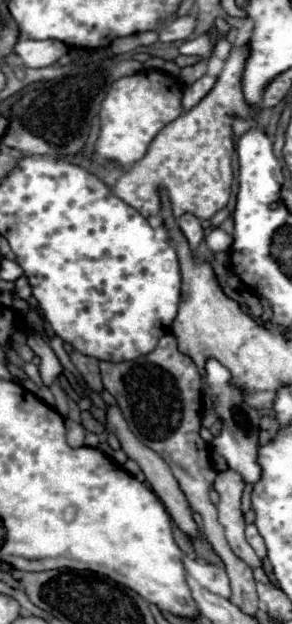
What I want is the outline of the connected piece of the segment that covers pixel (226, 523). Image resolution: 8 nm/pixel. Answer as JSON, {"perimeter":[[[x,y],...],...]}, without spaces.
{"perimeter":[[[227,469],[221,471],[215,479],[215,489],[221,495],[219,499],[219,523],[225,527],[227,541],[233,553],[243,559],[249,567],[261,567],[261,559],[255,555],[251,545],[245,539],[245,515],[241,511],[241,495],[245,489],[245,481],[239,473]]]}

